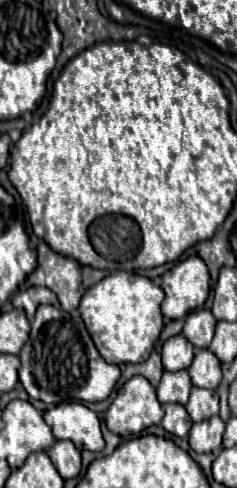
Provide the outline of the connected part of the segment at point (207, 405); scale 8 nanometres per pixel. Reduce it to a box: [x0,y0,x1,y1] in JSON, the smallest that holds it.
[185,387,219,423]

